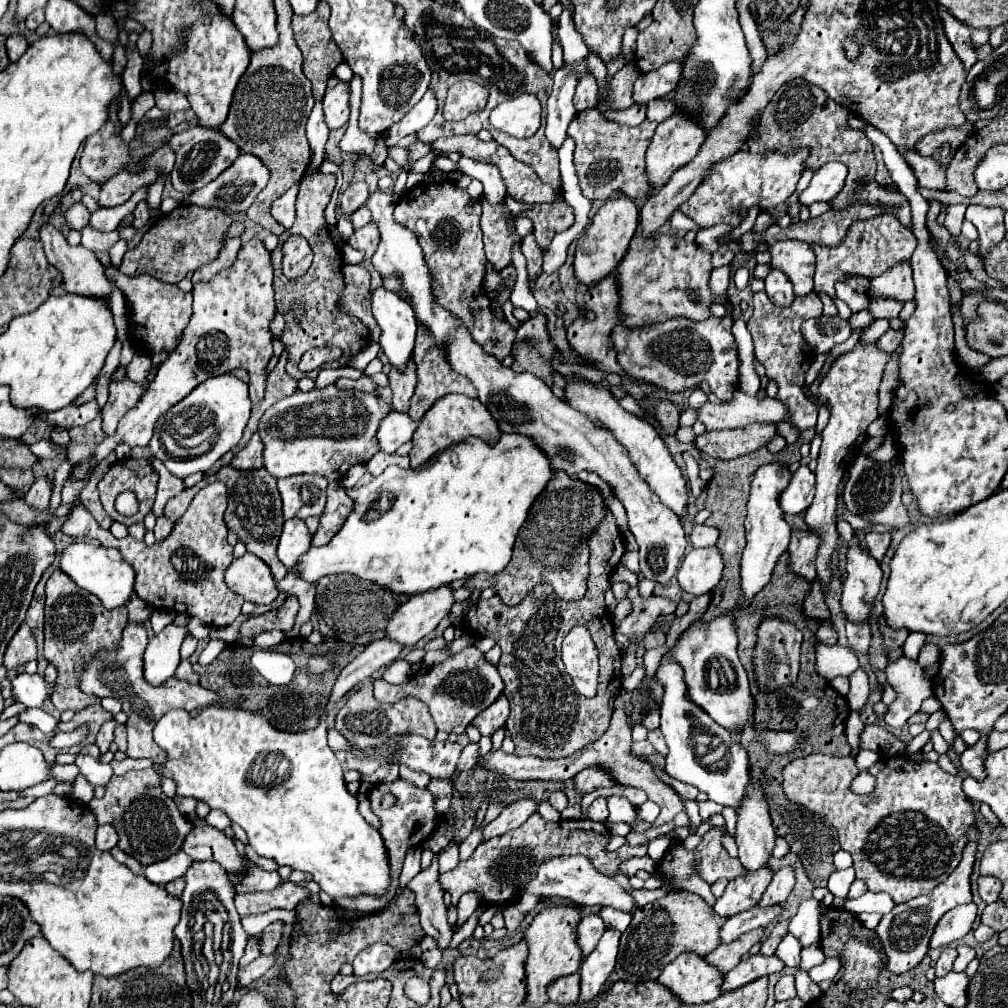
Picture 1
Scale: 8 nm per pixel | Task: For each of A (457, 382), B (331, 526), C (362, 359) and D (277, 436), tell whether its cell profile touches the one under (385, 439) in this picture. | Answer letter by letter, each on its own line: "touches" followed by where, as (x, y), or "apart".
A: touches (411, 418)
B: apart
C: apart
D: touches (377, 429)

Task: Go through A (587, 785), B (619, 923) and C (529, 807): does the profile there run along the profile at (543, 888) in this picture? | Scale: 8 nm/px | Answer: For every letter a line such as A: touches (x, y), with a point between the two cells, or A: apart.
A: apart
B: touches (617, 908)
C: apart

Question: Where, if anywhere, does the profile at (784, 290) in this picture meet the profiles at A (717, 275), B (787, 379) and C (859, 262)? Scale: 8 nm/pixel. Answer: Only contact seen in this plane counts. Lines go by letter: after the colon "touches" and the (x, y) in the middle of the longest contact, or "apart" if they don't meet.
A: apart
B: touches (775, 303)
C: apart

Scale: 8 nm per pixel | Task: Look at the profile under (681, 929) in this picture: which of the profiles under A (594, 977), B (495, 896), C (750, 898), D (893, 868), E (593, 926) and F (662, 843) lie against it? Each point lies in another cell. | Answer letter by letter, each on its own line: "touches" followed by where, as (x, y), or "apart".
A: touches (615, 960)
B: touches (652, 901)
C: touches (717, 912)
D: apart
E: apart
F: apart

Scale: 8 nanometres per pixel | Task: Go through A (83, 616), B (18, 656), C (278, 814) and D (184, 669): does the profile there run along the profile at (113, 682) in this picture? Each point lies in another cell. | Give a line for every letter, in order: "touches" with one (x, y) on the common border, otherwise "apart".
A: touches (92, 659)
B: apart
C: touches (164, 715)
D: touches (185, 681)

